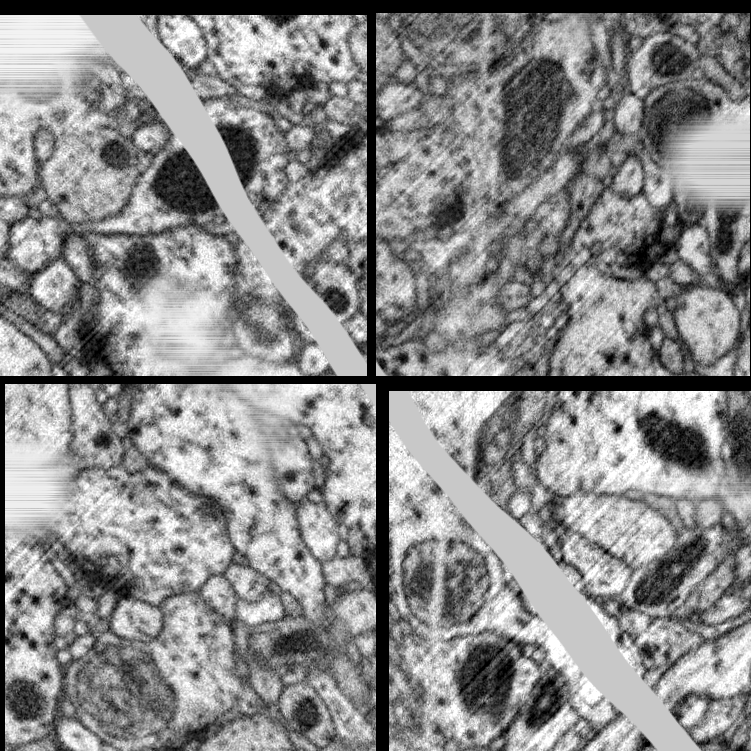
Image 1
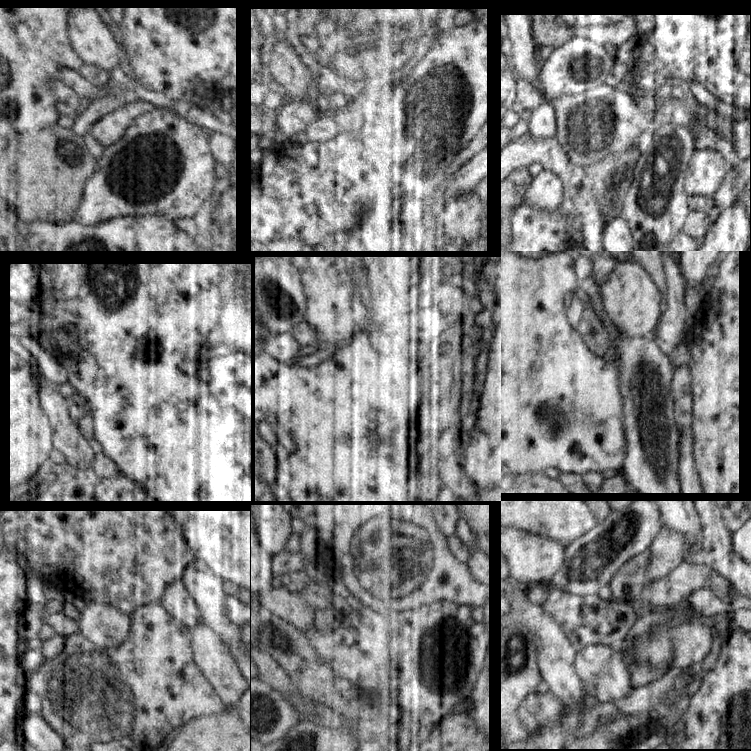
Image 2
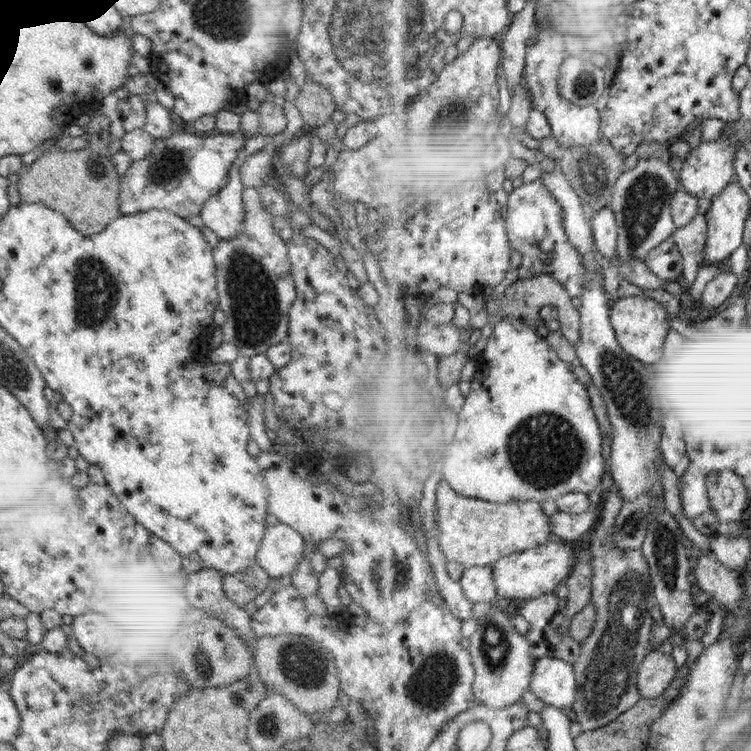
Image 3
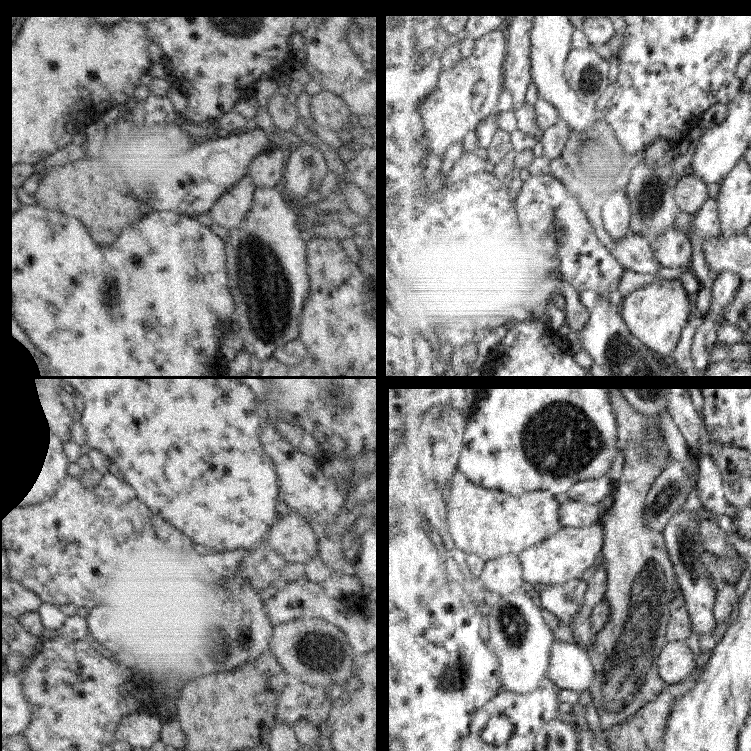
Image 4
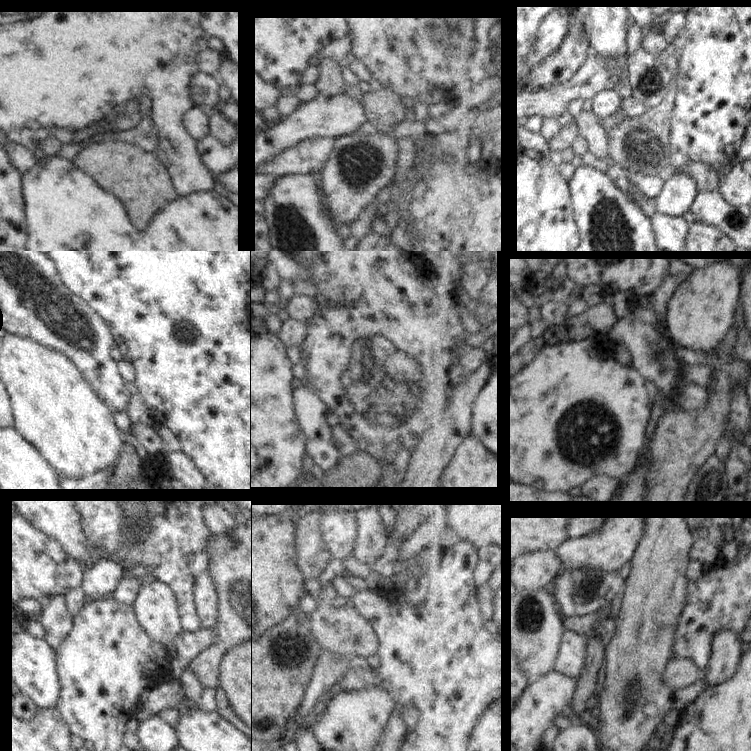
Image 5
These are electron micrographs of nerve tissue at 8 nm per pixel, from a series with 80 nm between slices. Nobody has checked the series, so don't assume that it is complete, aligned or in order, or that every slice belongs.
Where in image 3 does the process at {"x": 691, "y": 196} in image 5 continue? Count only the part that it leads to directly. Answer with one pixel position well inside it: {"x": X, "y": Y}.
{"x": 607, "y": 230}

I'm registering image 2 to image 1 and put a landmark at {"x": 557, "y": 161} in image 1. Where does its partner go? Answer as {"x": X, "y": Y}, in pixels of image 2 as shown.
{"x": 463, "y": 167}

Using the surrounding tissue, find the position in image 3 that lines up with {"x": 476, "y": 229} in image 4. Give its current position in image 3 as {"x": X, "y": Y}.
{"x": 463, "y": 235}

